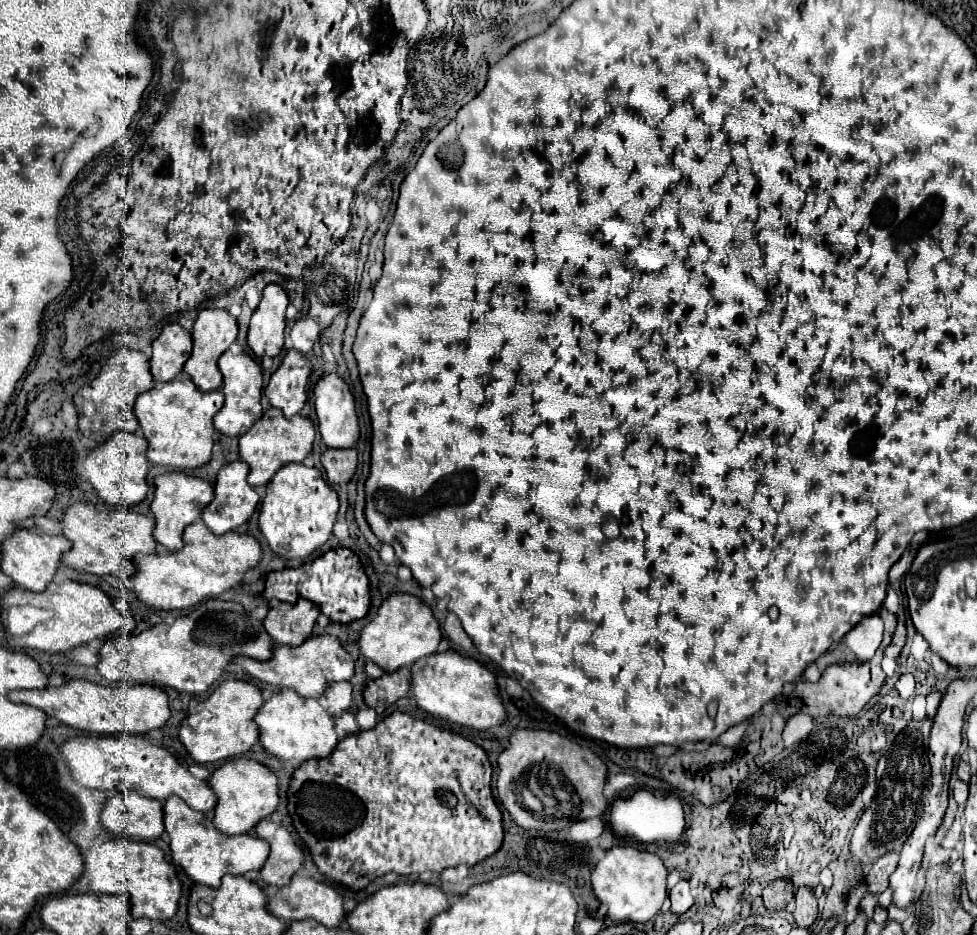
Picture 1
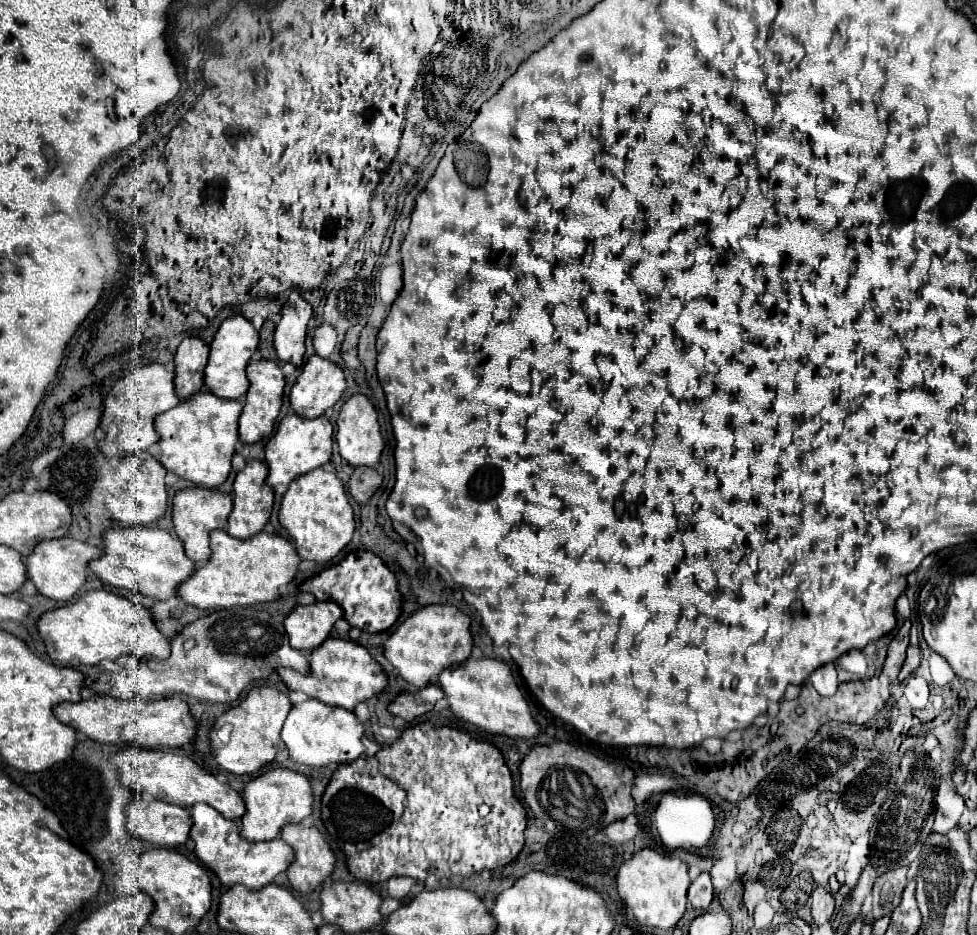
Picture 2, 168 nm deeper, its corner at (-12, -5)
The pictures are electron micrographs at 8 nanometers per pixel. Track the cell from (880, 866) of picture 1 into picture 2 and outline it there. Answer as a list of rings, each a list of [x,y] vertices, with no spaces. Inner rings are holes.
[[[898,867],[892,871],[886,871],[880,875],[872,889],[872,901],[874,901],[874,919],[880,919],[884,915],[890,915],[892,909],[900,903],[900,895],[906,887],[908,867]]]

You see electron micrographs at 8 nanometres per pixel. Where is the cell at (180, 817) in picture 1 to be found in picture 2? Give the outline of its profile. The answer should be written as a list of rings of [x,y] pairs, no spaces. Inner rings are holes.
[[[206,803],[192,805],[190,815],[192,815],[190,839],[196,843],[194,853],[200,859],[200,863],[206,869],[210,869],[224,887],[232,887],[232,885],[240,883],[240,885],[256,891],[256,889],[268,885],[278,873],[286,871],[294,859],[292,847],[288,843],[284,843],[282,839],[260,841],[260,843],[250,843],[246,839],[240,839],[236,821],[224,819],[216,809],[208,807]]]

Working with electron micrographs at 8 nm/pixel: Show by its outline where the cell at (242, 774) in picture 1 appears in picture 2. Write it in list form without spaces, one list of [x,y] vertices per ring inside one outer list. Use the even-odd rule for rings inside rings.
[[[268,769],[266,773],[252,777],[244,783],[242,799],[246,813],[240,817],[240,837],[248,841],[270,841],[276,839],[286,823],[300,823],[312,813],[312,789],[304,775],[290,769]]]

